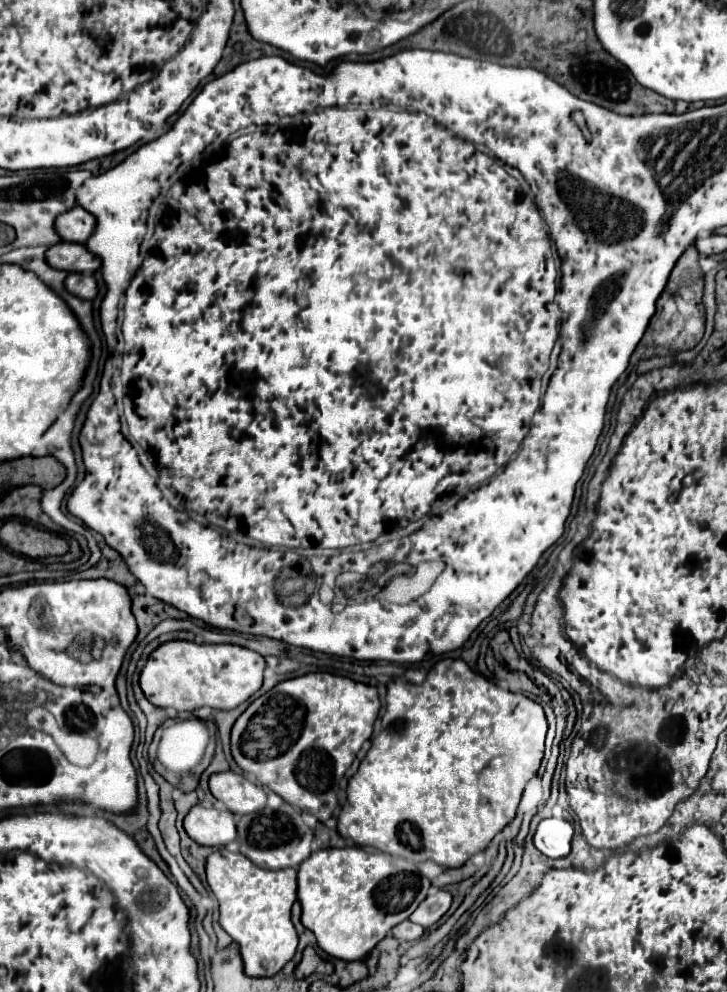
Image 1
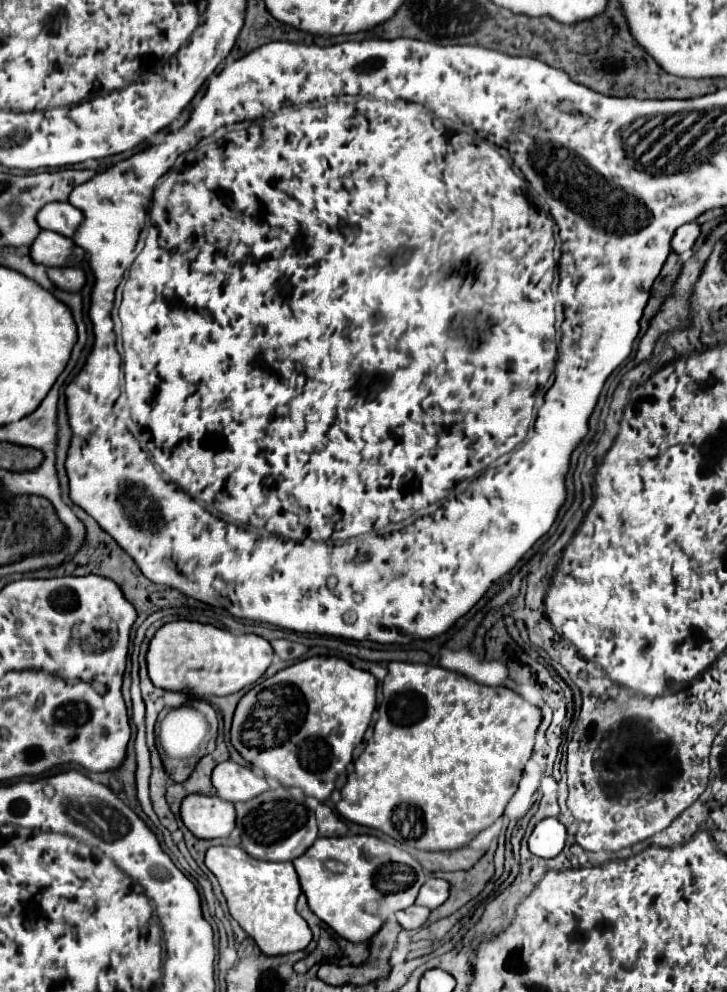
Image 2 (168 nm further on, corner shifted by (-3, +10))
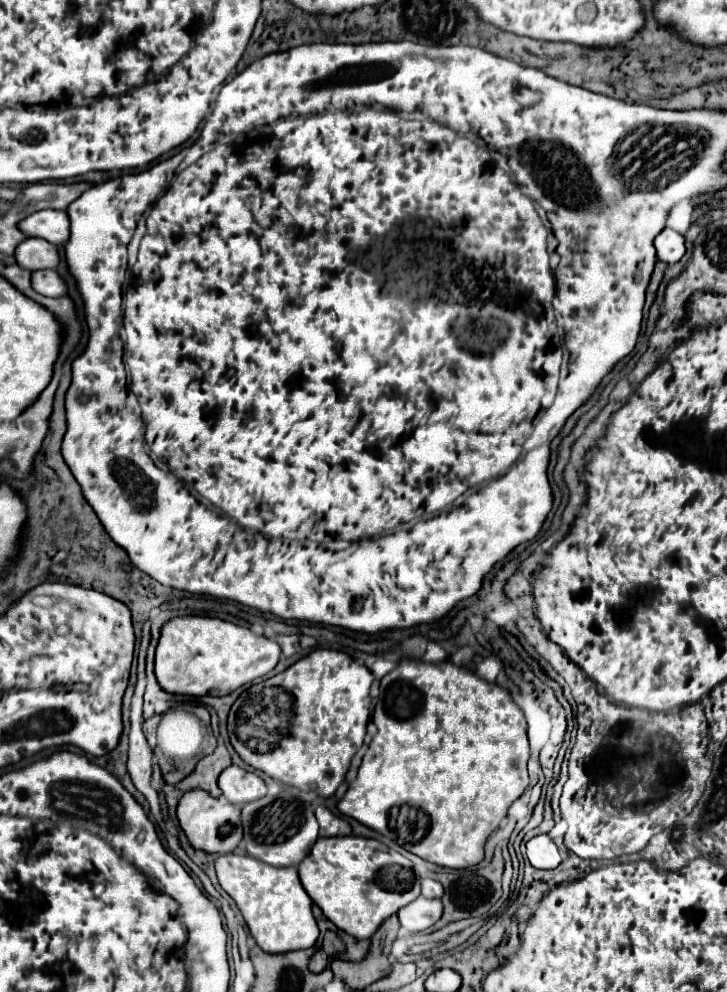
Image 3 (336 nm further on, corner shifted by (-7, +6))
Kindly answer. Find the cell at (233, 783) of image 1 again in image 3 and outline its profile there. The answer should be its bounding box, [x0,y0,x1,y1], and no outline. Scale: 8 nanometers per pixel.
[218,765,266,805]

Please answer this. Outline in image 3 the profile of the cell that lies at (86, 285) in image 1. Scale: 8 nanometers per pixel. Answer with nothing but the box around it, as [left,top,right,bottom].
[32,269,66,297]

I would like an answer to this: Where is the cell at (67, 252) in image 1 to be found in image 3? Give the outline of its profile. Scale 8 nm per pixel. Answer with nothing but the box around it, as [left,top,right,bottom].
[16,239,58,271]

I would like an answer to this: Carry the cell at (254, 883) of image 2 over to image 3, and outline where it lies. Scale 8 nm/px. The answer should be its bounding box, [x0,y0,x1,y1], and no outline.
[216,855,320,953]

